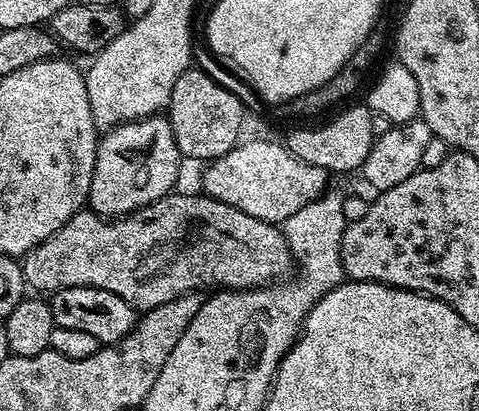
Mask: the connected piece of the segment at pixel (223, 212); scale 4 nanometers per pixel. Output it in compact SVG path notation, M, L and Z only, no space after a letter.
M171 192L166 197L148 204L136 212L125 214L123 218L104 218L89 208L79 210L77 214L72 216L72 220L68 220L68 224L64 224L64 228L52 232L52 236L48 236L48 240L44 240L36 248L29 250L21 259L27 287L34 292L53 292L64 288L80 288L81 286L104 288L104 292L112 292L112 296L120 296L120 300L133 306L135 311L145 312L160 304L168 304L168 300L176 300L176 296L184 296L191 292L206 292L211 288L221 288L223 291L253 290L256 286L268 286L271 282L285 279L291 273L292 259L286 243L286 236L275 223L256 220L256 216L248 216L248 212L240 212L240 208L232 208L232 204L218 202L214 198L206 197L201 192L195 192L195 194L178 193Z

